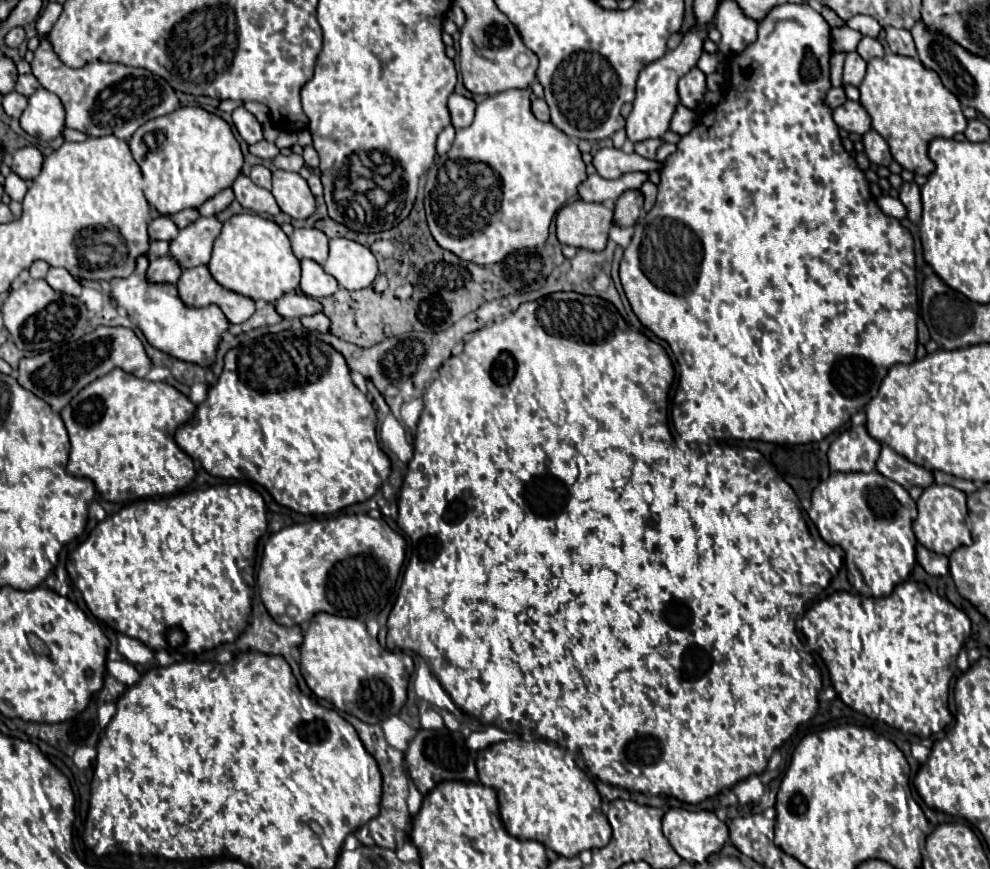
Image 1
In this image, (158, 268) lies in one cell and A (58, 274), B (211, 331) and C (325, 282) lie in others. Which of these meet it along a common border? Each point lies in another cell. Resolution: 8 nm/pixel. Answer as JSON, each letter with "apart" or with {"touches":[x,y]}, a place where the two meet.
{"A":"apart","B":{"touches":[152,282]},"C":"apart"}

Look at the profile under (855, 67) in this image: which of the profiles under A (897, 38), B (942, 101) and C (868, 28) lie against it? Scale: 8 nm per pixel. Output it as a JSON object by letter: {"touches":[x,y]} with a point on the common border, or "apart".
{"A":"apart","B":{"touches":[864,74]},"C":"apart"}

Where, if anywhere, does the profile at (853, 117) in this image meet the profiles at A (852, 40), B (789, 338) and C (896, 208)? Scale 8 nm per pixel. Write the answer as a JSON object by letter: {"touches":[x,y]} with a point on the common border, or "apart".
{"A":"apart","B":{"touches":[833,119]},"C":"apart"}

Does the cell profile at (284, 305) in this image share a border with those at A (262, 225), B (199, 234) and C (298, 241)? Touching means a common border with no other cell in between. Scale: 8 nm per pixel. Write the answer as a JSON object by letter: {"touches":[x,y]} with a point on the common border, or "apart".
{"A":{"touches":[283,295]},"B":"apart","C":"apart"}

